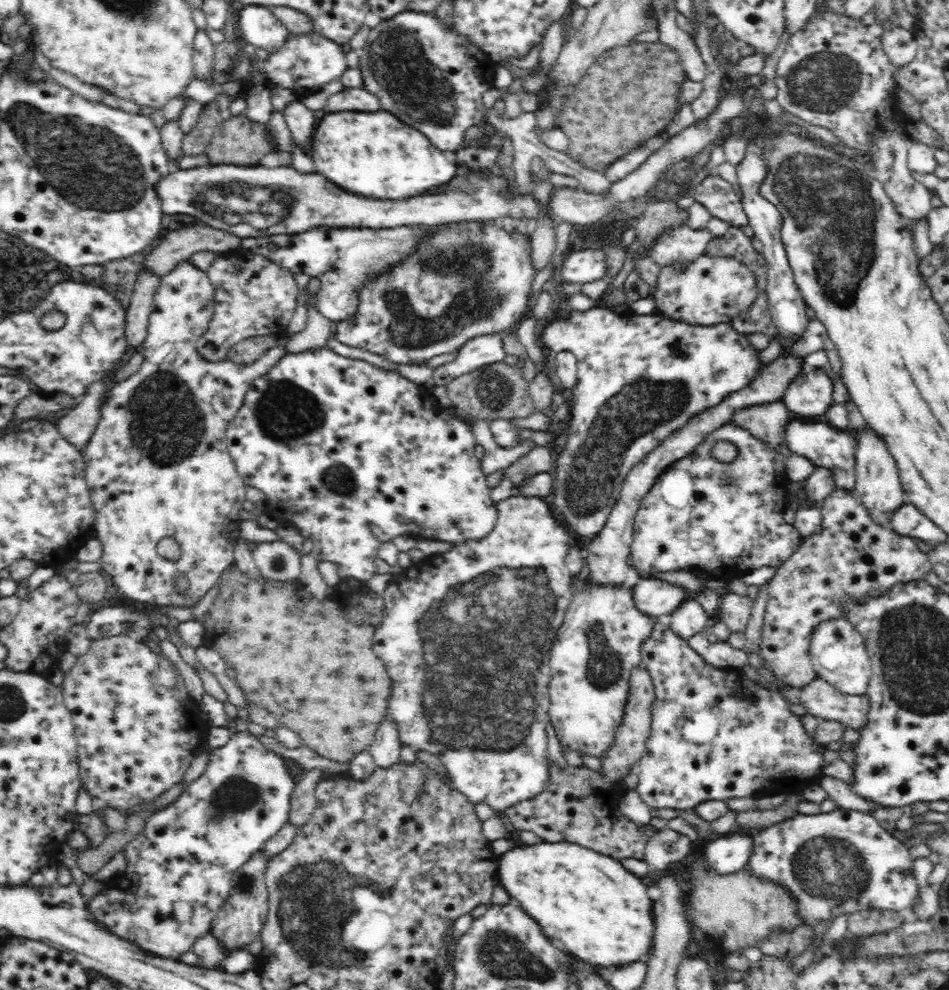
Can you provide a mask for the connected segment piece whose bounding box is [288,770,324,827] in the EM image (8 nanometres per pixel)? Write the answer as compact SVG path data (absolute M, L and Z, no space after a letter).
M306 771L302 779L295 784L290 798L290 811L288 822L300 827L306 824L317 808L315 795L316 786L324 780L320 771Z

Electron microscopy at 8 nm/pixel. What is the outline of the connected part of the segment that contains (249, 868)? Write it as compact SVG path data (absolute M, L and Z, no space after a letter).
M262 851L254 853L250 860L235 871L236 886L231 888L230 896L222 910L218 911L217 917L211 924L212 935L220 941L225 952L236 948L246 948L253 940L260 939L262 926L266 922L268 914L269 890L265 884L265 872L269 857Z

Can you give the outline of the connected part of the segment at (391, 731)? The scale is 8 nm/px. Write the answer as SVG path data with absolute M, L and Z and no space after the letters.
M386 718L381 723L368 751L378 768L388 769L390 766L398 765L401 762L400 752L402 747L395 722Z

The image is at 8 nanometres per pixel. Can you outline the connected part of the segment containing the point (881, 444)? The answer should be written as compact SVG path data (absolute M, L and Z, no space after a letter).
M868 424L866 429L853 429L852 433L857 440L856 446L854 446L855 487L852 493L865 507L873 522L879 526L889 527L892 514L906 502L897 464L889 453L886 443Z

